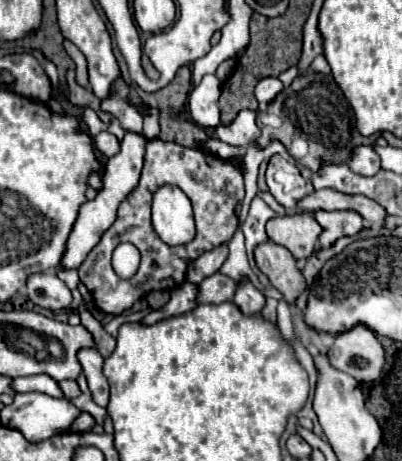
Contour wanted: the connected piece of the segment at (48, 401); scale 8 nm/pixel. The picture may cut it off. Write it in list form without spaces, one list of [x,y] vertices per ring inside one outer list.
[[[17,393],[15,401],[11,405],[5,405],[1,411],[1,423],[11,425],[23,433],[23,437],[31,443],[45,441],[53,435],[65,433],[69,425],[81,415],[81,411],[65,397],[49,397],[45,393]]]

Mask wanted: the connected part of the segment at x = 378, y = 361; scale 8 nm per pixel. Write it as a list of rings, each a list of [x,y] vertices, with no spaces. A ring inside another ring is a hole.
[[[357,325],[335,337],[335,345],[329,347],[329,363],[357,381],[369,383],[381,375],[385,353],[375,333]]]

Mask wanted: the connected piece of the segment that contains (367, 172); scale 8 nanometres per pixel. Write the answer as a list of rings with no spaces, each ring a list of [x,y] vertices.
[[[371,145],[355,147],[355,151],[351,153],[351,159],[349,159],[349,169],[353,173],[357,173],[357,175],[371,177],[371,175],[375,175],[381,169],[379,155],[375,153],[375,149]]]

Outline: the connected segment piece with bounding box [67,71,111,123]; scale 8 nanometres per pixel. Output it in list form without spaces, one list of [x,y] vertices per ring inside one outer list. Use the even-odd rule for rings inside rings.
[[[67,71],[67,85],[69,85],[69,101],[71,101],[73,105],[77,105],[77,107],[91,107],[91,109],[99,115],[99,119],[101,119],[103,123],[109,123],[109,121],[111,121],[111,115],[105,113],[105,111],[101,111],[99,99],[95,101],[93,91],[77,85],[77,81],[75,81],[75,71]]]

